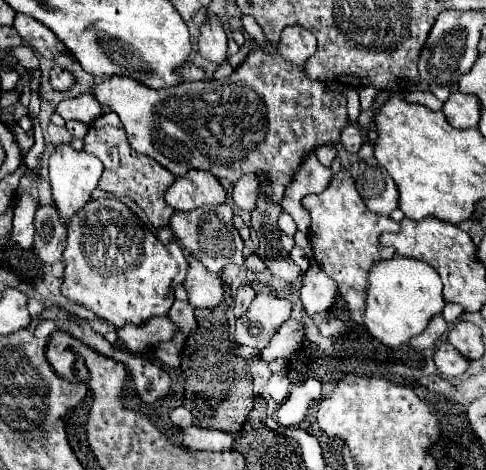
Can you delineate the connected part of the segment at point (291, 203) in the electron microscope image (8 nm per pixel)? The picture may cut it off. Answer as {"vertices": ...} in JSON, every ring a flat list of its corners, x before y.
{"vertices":[[310,152,296,170,292,184,284,192,282,208,294,218,300,232,308,232,310,228,310,216,302,208,302,198,310,192,322,192,330,184,330,180,332,180,332,170,322,166,314,152]]}

